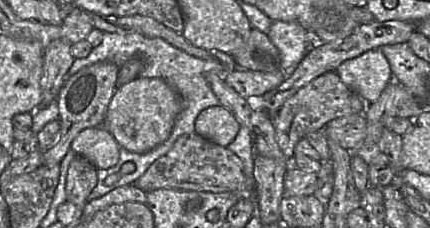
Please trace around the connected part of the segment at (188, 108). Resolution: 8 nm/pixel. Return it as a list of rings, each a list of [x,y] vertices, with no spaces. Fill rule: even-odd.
[[[104,32],[101,44],[92,48],[87,57],[74,59],[68,71],[67,79],[81,69],[96,63],[110,62],[121,67],[129,59],[134,57],[139,57],[144,62],[144,67],[140,72],[139,78],[161,78],[165,80],[179,94],[182,101],[182,109],[176,118],[170,137],[164,143],[143,154],[134,153],[124,147],[120,147],[119,161],[115,166],[108,169],[97,169],[97,183],[90,193],[88,200],[102,197],[116,187],[133,184],[158,158],[171,150],[179,136],[196,132],[195,121],[202,110],[221,104],[205,78],[205,73],[213,71],[225,80],[226,70],[217,58],[198,58],[174,47],[161,38],[146,37],[138,33],[117,34]],[[127,162],[135,164],[135,171],[131,174],[120,175],[122,166]]]

